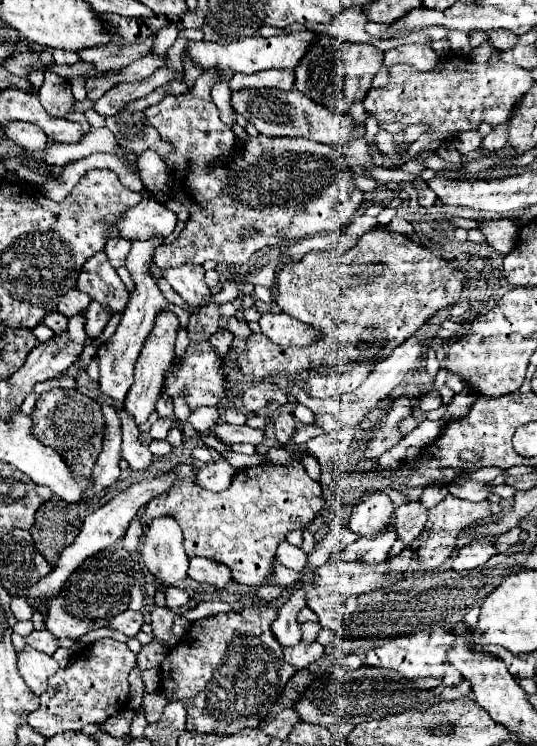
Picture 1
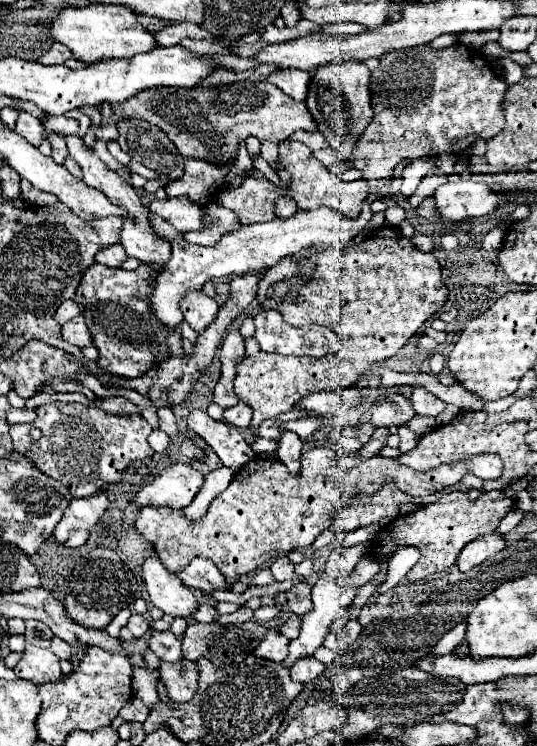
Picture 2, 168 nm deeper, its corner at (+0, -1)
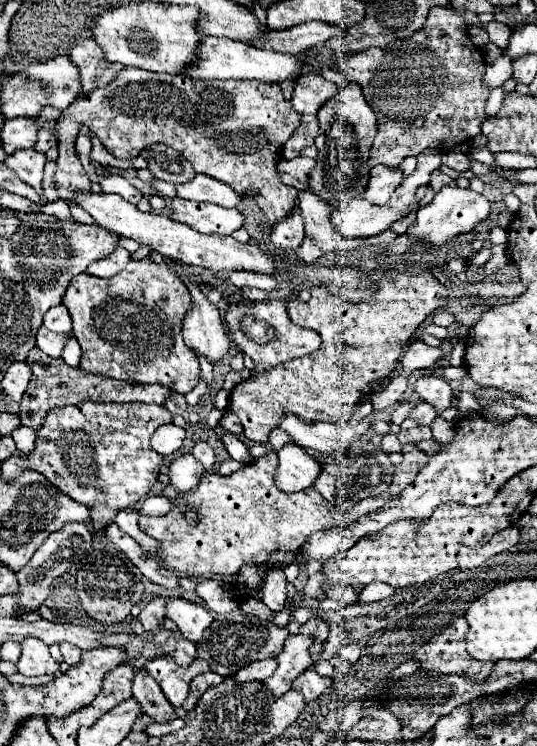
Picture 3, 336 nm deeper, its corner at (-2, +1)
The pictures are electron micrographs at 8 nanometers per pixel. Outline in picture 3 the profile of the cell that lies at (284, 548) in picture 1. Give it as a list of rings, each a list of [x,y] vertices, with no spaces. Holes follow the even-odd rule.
[[[282,571],[268,573],[262,587],[262,603],[274,611],[282,611],[286,605],[286,577]]]

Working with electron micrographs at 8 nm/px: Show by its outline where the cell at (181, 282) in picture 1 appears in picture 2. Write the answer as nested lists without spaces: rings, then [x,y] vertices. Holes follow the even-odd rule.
[[[192,289],[192,291],[188,291],[182,297],[180,307],[184,311],[184,319],[190,323],[190,327],[194,331],[206,329],[206,325],[210,325],[210,321],[218,313],[218,303],[212,297],[208,297],[204,293],[204,289]]]

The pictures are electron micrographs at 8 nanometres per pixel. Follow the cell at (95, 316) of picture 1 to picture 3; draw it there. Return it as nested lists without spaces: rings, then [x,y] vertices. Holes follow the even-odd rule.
[[[40,327],[36,333],[36,347],[44,351],[48,357],[58,359],[62,355],[62,347],[68,337],[60,337],[58,333],[48,333],[48,329]]]

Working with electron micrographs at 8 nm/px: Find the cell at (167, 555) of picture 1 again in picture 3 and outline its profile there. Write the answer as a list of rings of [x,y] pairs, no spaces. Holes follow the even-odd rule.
[[[168,597],[166,617],[172,619],[178,625],[180,633],[192,643],[198,643],[202,633],[212,625],[212,615],[208,615],[204,607],[176,597]]]

